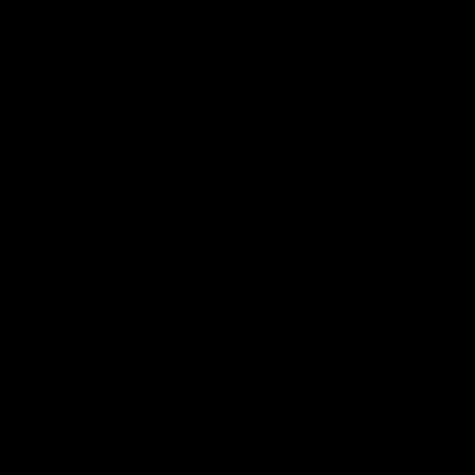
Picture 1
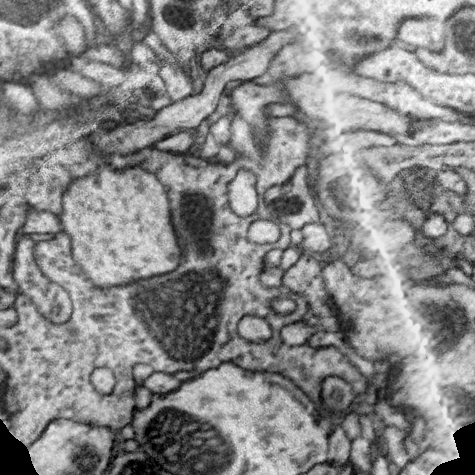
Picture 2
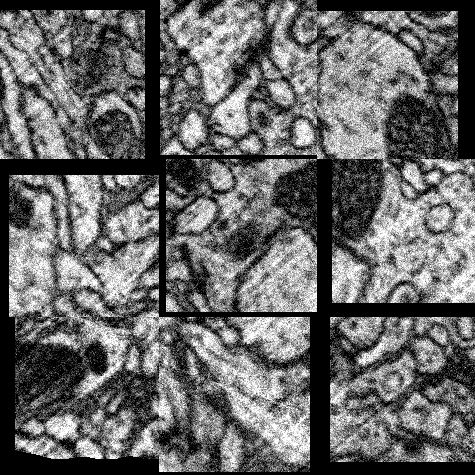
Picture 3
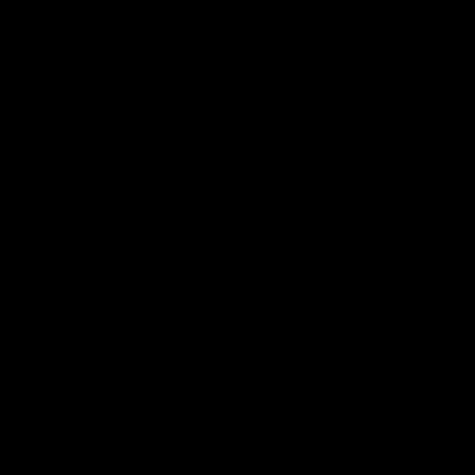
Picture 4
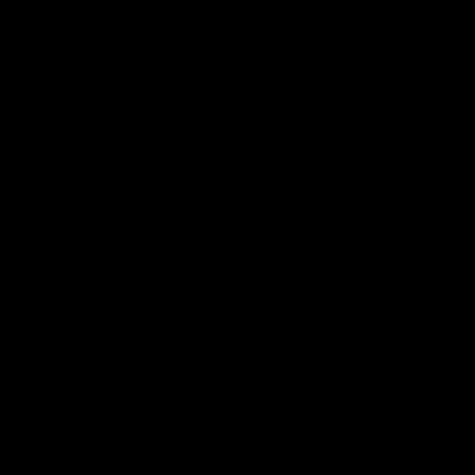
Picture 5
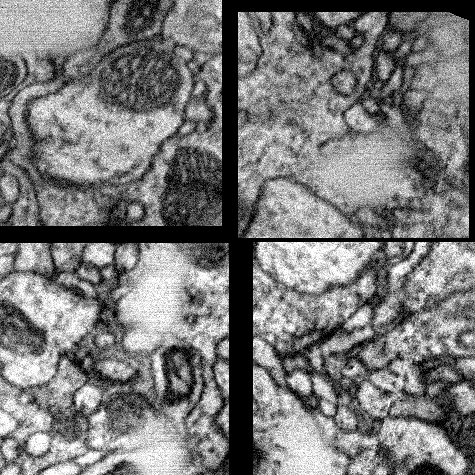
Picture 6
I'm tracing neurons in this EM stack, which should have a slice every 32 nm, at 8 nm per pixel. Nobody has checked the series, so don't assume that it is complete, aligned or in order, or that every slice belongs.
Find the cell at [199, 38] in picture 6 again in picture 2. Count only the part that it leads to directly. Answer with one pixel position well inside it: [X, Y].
[68, 460]

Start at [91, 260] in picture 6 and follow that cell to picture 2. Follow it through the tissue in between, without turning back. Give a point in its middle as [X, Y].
[300, 334]

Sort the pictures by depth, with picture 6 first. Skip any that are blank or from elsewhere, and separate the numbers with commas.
6, 3, 2

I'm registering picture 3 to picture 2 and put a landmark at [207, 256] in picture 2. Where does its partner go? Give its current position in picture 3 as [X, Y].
[271, 211]

